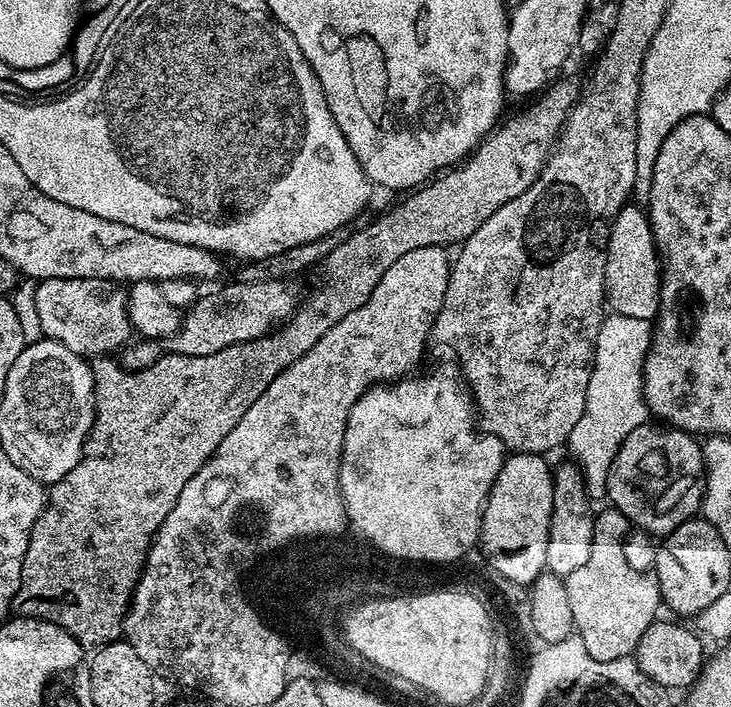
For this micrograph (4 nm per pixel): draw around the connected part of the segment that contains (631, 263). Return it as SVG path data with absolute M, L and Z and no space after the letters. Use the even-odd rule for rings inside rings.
M634 202L624 205L615 216L608 235L606 270L604 271L604 296L607 307L615 314L651 321L659 315L660 274L662 266L656 251L652 224L645 209Z

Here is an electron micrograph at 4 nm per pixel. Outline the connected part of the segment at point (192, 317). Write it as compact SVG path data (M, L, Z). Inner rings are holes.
M286 280L270 282L233 282L209 296L201 295L191 308L183 313L179 332L166 340L167 351L178 356L205 356L218 354L226 346L250 342L268 335L280 327L298 307L295 283Z

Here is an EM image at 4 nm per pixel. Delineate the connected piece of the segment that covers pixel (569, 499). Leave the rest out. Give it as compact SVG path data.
M575 463L555 469L554 506L550 518L550 534L546 546L546 569L555 576L569 576L579 570L590 558L590 546L594 538L594 507L588 499L590 493L584 481L584 473Z

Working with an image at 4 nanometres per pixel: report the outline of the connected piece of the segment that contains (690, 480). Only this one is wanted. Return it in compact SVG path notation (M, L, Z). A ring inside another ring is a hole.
M647 422L622 442L609 468L606 492L611 507L618 509L629 525L637 524L663 538L701 511L705 475L702 444L693 433Z

